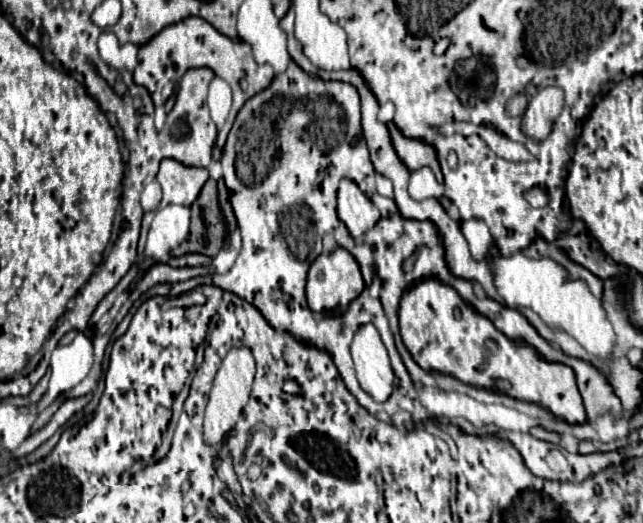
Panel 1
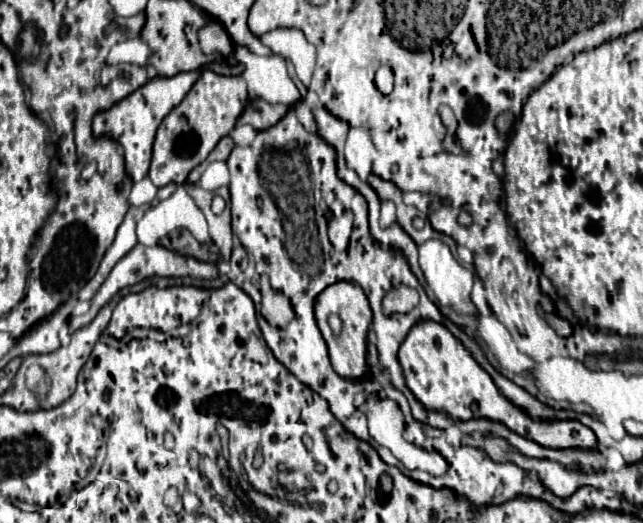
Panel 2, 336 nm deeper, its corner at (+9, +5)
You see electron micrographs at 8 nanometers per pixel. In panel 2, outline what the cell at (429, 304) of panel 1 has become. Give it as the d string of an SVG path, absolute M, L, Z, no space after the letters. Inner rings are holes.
M432 320L418 322L406 340L400 346L398 352L400 366L406 376L406 384L416 396L416 400L426 410L440 410L456 420L472 420L472 418L492 418L494 422L504 422L510 430L516 430L516 434L538 442L540 446L548 446L554 450L564 448L584 448L594 450L598 448L598 440L590 428L580 424L578 420L564 420L564 422L542 422L532 420L528 414L520 408L516 408L512 402L508 402L494 386L488 372L484 372L478 362L472 358L472 354L462 346L458 338L452 336L452 332Z

